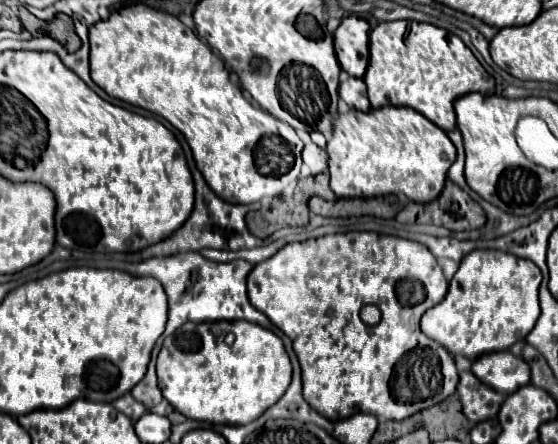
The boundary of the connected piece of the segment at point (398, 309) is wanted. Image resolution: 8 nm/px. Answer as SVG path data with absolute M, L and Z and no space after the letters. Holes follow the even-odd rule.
M378 232L328 234L314 240L292 242L278 250L272 258L256 264L248 274L248 298L252 306L266 314L270 322L292 340L302 366L304 398L316 412L330 420L342 420L356 412L368 412L384 420L404 420L424 408L440 404L456 392L458 370L452 354L422 334L418 324L420 316L428 308L436 306L444 298L446 290L448 280L424 244ZM364 304L376 304L380 308L380 324L366 326L360 320L358 314ZM424 344L432 344L432 356L440 368L440 380L436 380L436 388L432 388L432 396L428 396L428 400L420 400L420 404L404 404L392 396L392 372L396 372L396 364L400 364L408 352L424 348Z

